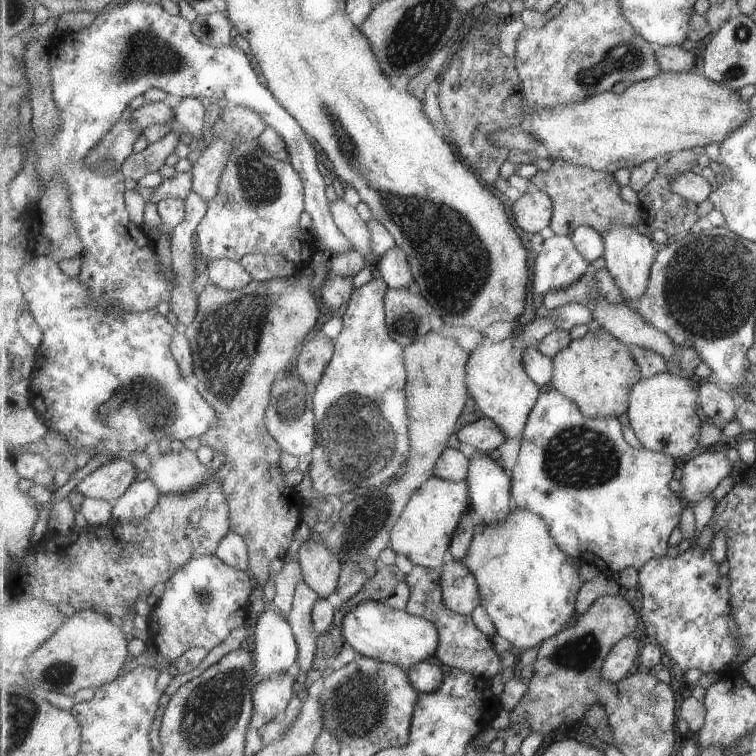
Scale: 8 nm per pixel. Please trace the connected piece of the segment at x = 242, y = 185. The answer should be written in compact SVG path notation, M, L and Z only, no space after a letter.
M225 130L221 138L231 146L231 156L221 176L219 193L211 200L207 215L197 228L197 242L202 253L201 257L204 260L219 258L240 262L243 256L259 252L259 254L283 256L285 260L293 262L297 269L310 265L318 250L318 244L313 241L313 234L301 227L301 218L306 212L307 202L305 182L299 170L290 162L273 158L263 146L259 146L258 139L245 138L241 132Z

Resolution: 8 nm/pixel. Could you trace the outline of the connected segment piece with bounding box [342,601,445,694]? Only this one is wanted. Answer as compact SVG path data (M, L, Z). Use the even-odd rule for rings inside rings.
M382 601L360 603L344 616L342 638L356 652L357 657L370 657L406 669L411 684L420 694L437 692L445 682L443 670L428 660L436 656L441 646L438 627L425 618L409 614L407 610L397 610Z

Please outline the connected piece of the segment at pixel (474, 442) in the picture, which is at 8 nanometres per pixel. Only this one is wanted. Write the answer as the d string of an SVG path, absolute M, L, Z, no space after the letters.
M482 417L476 422L461 428L456 436L460 443L470 445L479 450L480 453L485 454L497 450L507 440L505 432L487 417Z

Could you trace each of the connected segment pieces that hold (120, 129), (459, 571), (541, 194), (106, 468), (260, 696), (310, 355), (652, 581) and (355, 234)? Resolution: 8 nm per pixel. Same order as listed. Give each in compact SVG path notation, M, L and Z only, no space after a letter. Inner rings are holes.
M145 96L131 102L131 110L133 111L126 110L121 122L85 158L87 168L91 168L99 174L105 174L105 176L115 174L115 172L121 170L123 162L136 153L134 146L141 138L141 134L144 133L143 128L135 126L135 120L131 118L131 112L135 112L135 109L139 110L139 108L151 103Z
M452 560L440 573L443 602L451 611L472 615L481 605L478 582L461 560Z
M531 190L513 205L516 225L527 233L548 233L554 218L554 200L543 191Z
M115 458L85 476L75 490L87 497L104 499L114 504L137 480L137 468L127 459Z
M290 672L255 686L254 712L263 716L265 722L273 722L287 710L288 704L291 704L297 681L296 672Z
M317 334L302 348L294 365L299 378L314 389L324 378L325 370L335 355L335 341Z
M698 543L675 558L655 558L638 570L645 633L653 636L683 672L697 668L702 673L719 673L739 658L739 624L731 608L730 586L729 575L719 572L719 562Z
M342 199L331 202L331 212L333 212L335 223L346 238L353 242L355 249L368 259L374 260L371 230L367 226L367 222L359 216L359 212Z

